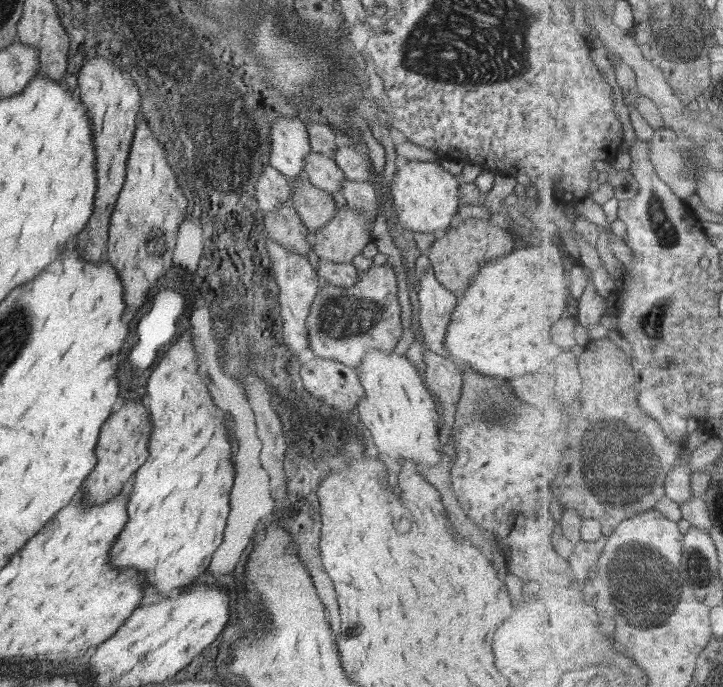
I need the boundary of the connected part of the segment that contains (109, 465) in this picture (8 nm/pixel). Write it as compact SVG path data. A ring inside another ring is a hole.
M124 402L123 406L102 425L98 442L95 446L95 458L98 462L90 474L86 475L84 485L78 495L83 498L83 504L93 506L93 504L104 504L114 498L121 490L127 488L135 472L146 462L149 452L147 442L151 433L151 418L146 403L143 402Z

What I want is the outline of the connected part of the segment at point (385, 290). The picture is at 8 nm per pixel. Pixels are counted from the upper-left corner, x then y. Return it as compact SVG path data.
M390 264L372 265L368 270L359 271L359 279L351 287L339 287L330 283L319 287L310 305L306 318L307 339L316 357L337 360L354 369L362 362L362 357L370 349L392 351L403 335L402 308L398 301L398 280L396 272Z

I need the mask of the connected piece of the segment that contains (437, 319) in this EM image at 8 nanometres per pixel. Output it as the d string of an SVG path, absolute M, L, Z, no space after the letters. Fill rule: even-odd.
M427 254L416 259L414 269L420 304L419 321L426 349L451 359L449 352L443 348L443 341L458 297L435 277Z

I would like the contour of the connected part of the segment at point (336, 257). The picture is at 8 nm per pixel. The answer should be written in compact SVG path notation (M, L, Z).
M349 205L336 206L334 220L330 220L315 234L315 241L313 249L320 260L334 262L334 264L352 264L353 258L360 255L366 244L372 241L370 220L364 214L350 208Z

